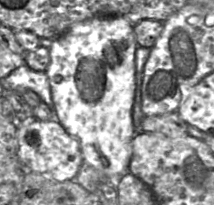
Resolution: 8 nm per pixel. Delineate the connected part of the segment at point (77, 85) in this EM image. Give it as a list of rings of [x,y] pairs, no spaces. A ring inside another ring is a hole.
[[[98,16],[76,23],[48,47],[50,62],[45,71],[58,121],[79,142],[84,163],[98,170],[115,188],[121,177],[129,172],[132,140],[136,134],[132,108],[136,87],[135,53],[138,45],[133,27],[133,24],[121,16]]]

